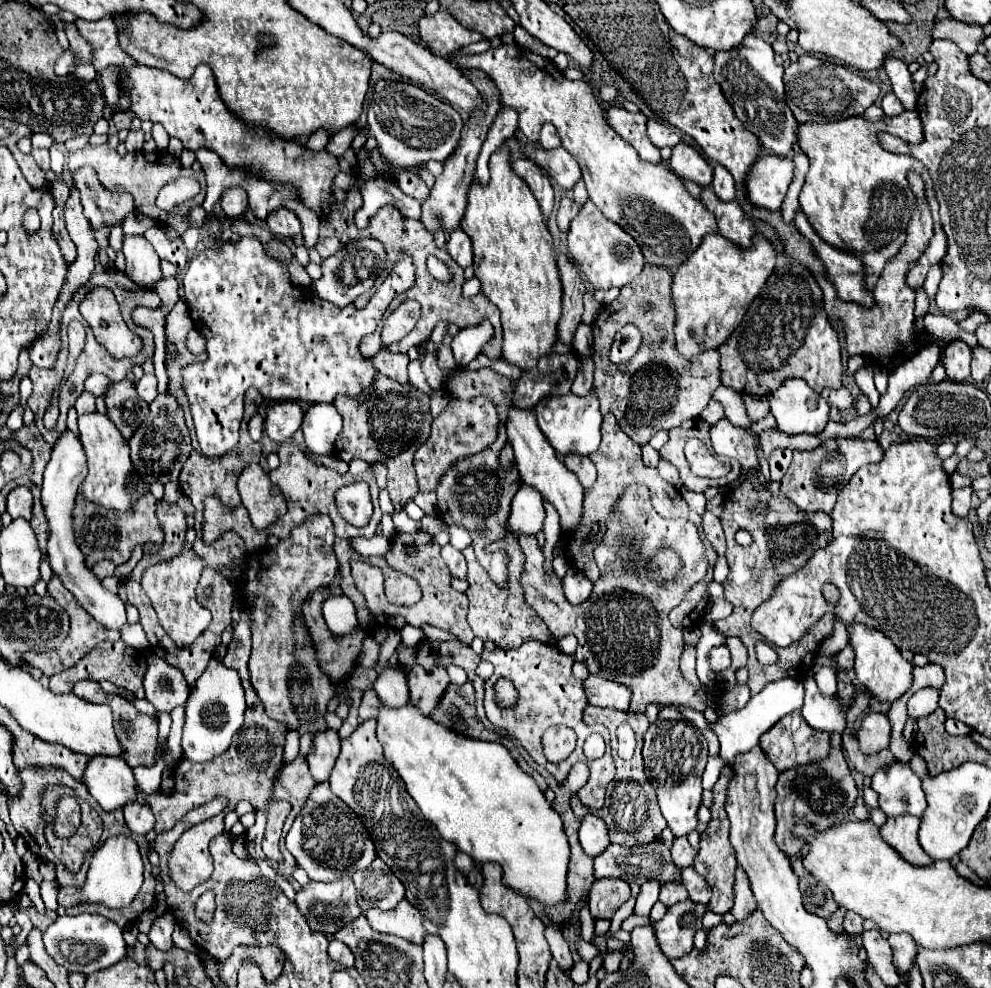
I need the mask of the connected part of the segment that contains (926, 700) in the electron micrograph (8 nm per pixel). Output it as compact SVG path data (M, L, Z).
M923 688L923 690L915 692L907 702L909 716L911 718L929 716L931 712L937 710L937 700L939 700L939 690L937 688Z

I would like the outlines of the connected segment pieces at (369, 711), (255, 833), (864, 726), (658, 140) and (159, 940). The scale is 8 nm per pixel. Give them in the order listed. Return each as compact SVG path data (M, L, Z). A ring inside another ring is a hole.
M365 690L363 692L363 702L359 706L359 718L367 720L367 718L375 718L377 712L381 708L381 700L375 694L375 690Z
M257 812L257 822L255 826L251 826L245 834L245 848L249 850L251 856L259 856L265 858L263 850L261 850L261 840L263 840L263 832L265 832L265 814Z
M873 712L867 714L857 730L857 742L861 746L863 754L875 754L879 750L885 750L891 740L891 724L885 714Z
M649 120L649 122L647 122L647 136L649 136L649 140L651 140L657 148L665 148L665 146L673 148L673 146L677 146L677 144L681 142L679 134L677 134L673 128L669 128L669 126L665 126L665 124L659 124L659 122L655 122L655 120Z
M163 912L151 926L149 930L149 940L151 944L161 950L161 952L167 952L171 946L173 946L173 940L171 940L171 934L173 934L173 928L175 928L175 916L171 916L171 912Z

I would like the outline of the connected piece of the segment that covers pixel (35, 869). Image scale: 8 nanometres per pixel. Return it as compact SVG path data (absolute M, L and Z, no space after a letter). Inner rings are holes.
M27 852L23 856L23 862L25 862L25 872L27 872L27 878L32 878L39 885L43 881L39 873L39 858L33 854L33 852Z

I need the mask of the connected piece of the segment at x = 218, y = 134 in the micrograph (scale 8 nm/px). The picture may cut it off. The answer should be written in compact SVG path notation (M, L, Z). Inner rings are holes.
M199 64L195 74L187 80L171 76L149 66L133 66L131 70L121 70L121 84L131 96L131 110L141 120L161 122L169 136L177 136L185 148L196 152L200 148L215 150L229 166L253 168L257 176L265 176L275 184L295 184L301 200L319 214L321 220L329 216L331 204L335 202L329 194L333 188L333 178L339 172L337 158L321 152L311 152L305 146L299 146L295 140L269 138L263 130L247 130L239 118L235 118L223 100L215 84L215 76L207 64Z

